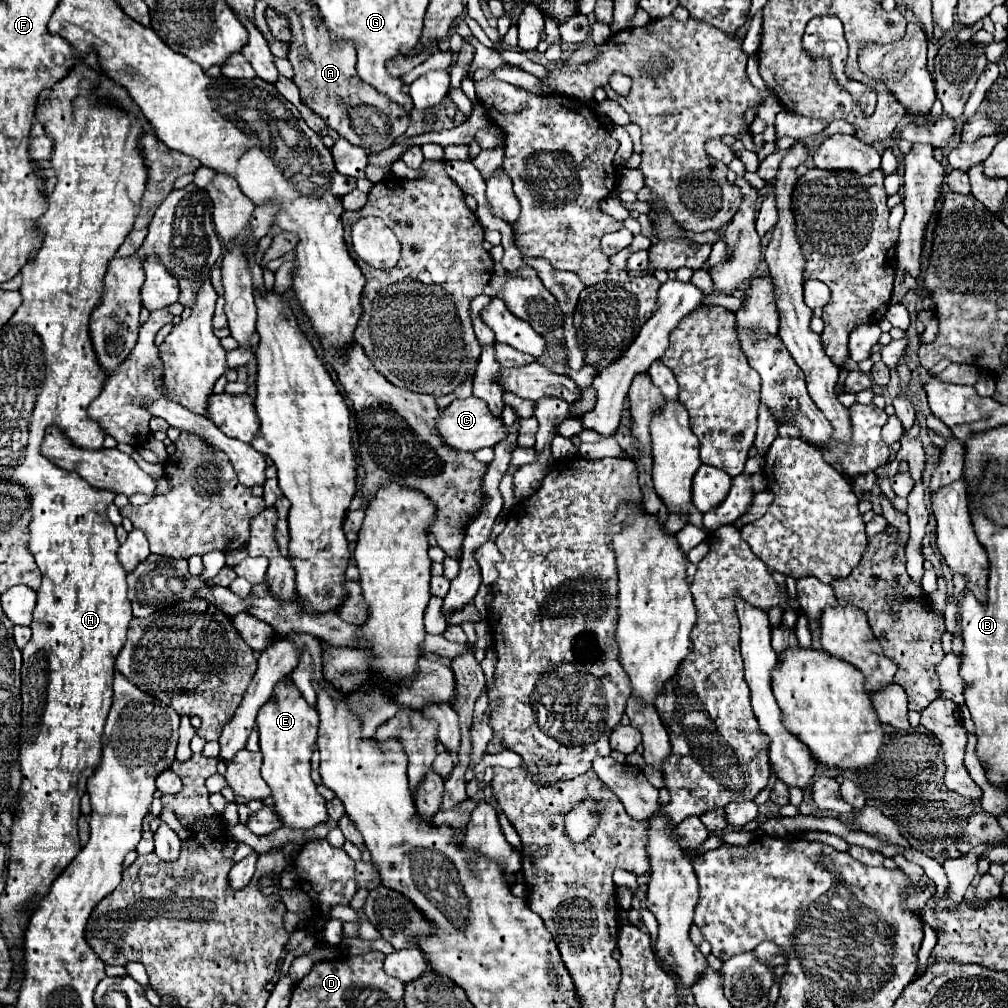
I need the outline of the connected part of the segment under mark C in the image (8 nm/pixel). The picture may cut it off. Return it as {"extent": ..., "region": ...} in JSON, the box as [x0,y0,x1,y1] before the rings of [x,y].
{"extent":[437,396,505,452],"region":[[[469,396],[465,400],[453,400],[453,404],[449,404],[447,408],[439,410],[437,416],[437,430],[443,436],[443,440],[455,448],[455,450],[465,450],[465,452],[473,452],[479,448],[487,448],[487,446],[495,446],[497,442],[501,442],[505,438],[505,426],[501,420],[497,420],[489,408],[485,408],[483,400],[477,400],[475,396]]]}

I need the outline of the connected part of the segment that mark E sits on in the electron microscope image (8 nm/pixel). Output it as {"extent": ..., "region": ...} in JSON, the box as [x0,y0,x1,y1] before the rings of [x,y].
{"extent":[257,682,327,830],"region":[[[281,682],[275,686],[273,698],[259,710],[257,730],[263,754],[261,776],[273,792],[273,810],[279,816],[283,828],[311,830],[319,824],[325,824],[327,820],[325,798],[315,790],[315,782],[311,780],[311,752],[315,748],[317,726],[317,710],[309,708],[309,704],[301,700],[295,686],[285,688]]]}

